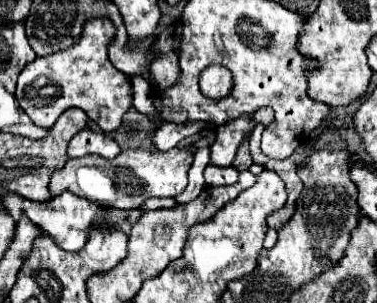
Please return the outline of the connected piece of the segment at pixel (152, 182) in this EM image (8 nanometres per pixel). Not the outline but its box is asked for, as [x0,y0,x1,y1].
[50,148,194,210]

